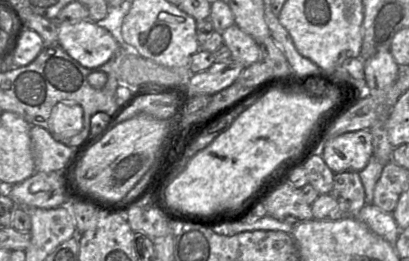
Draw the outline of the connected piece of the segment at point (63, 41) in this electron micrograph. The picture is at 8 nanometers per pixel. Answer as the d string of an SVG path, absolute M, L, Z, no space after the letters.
M87 19L58 23L58 43L83 67L94 69L121 52L121 44L105 27Z

